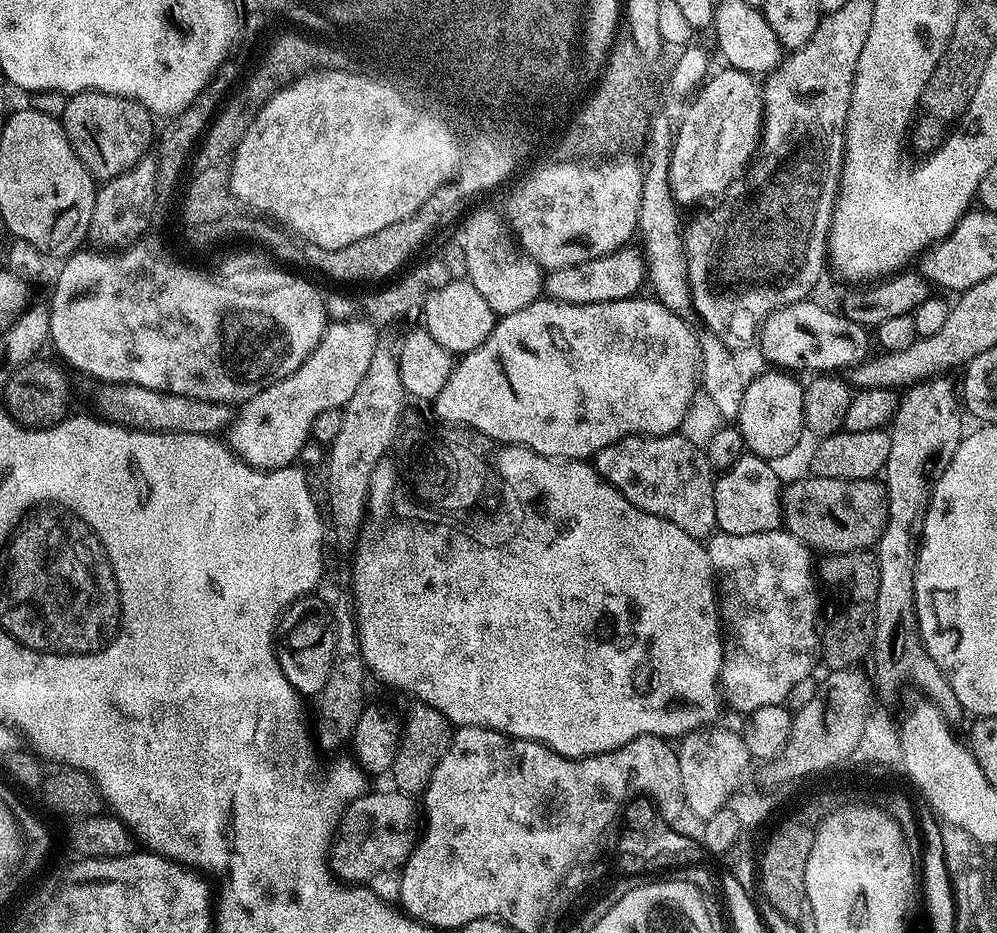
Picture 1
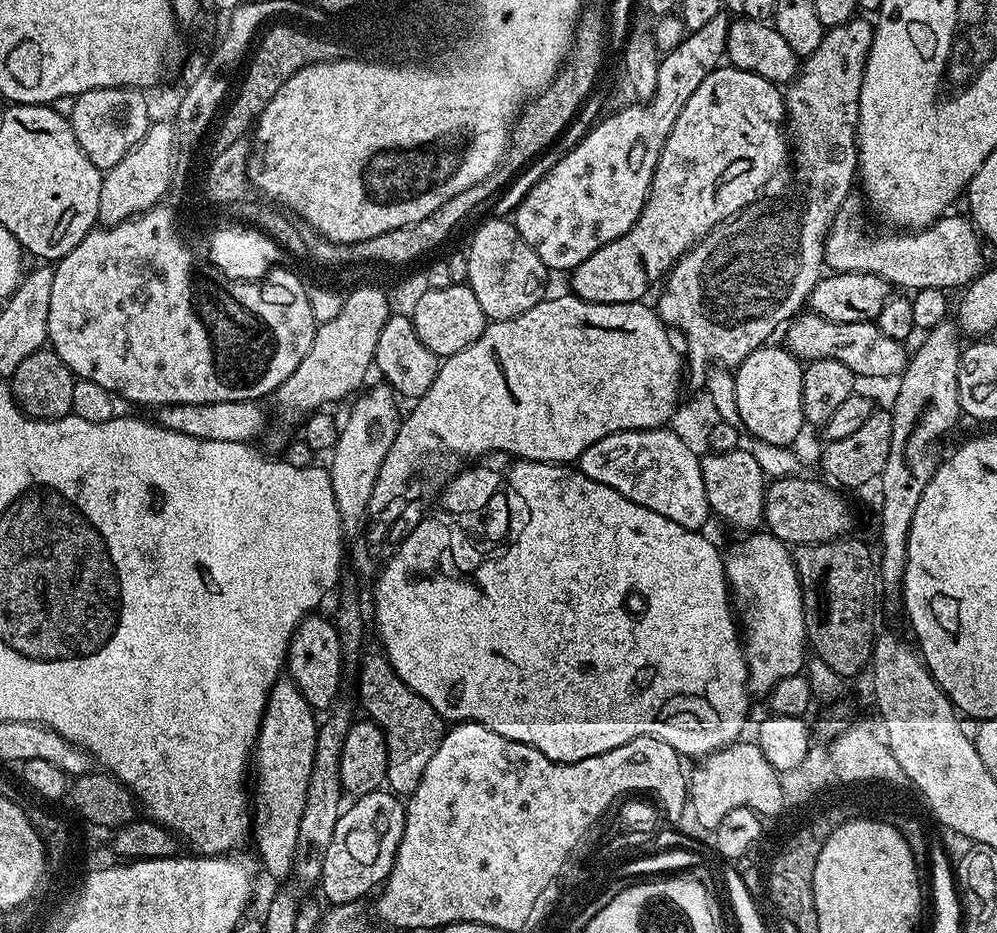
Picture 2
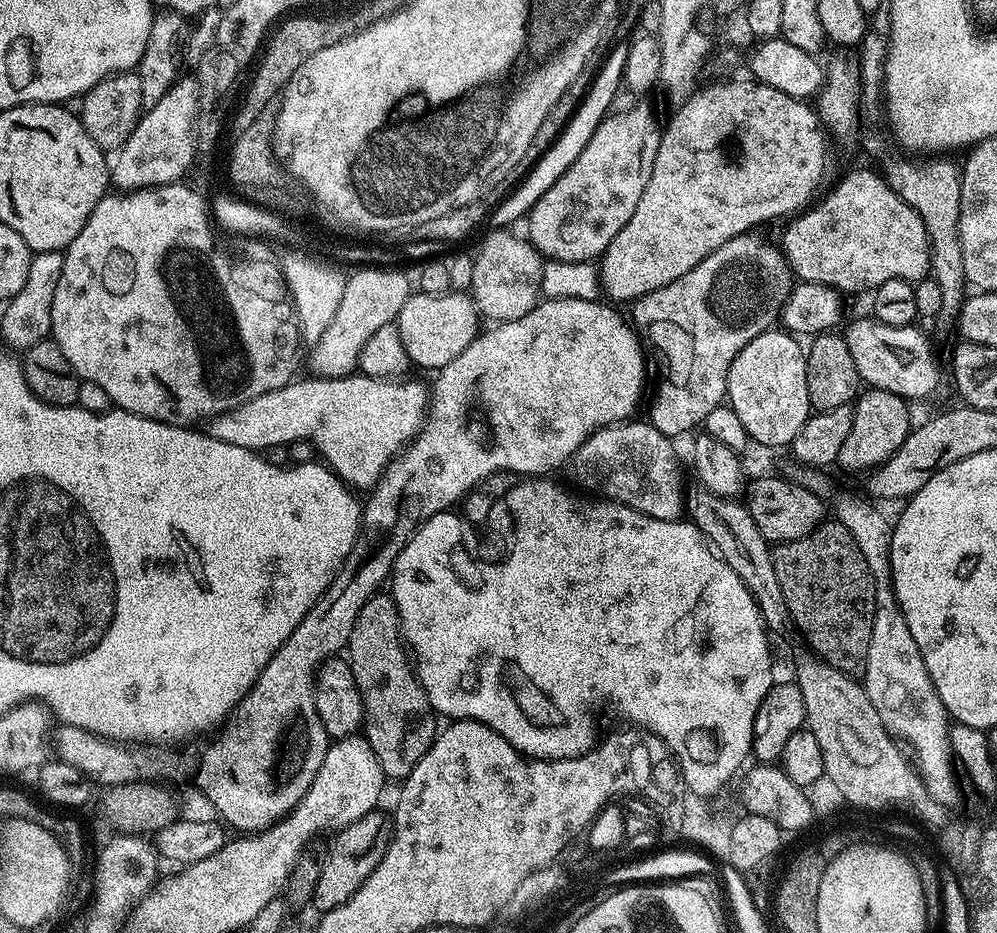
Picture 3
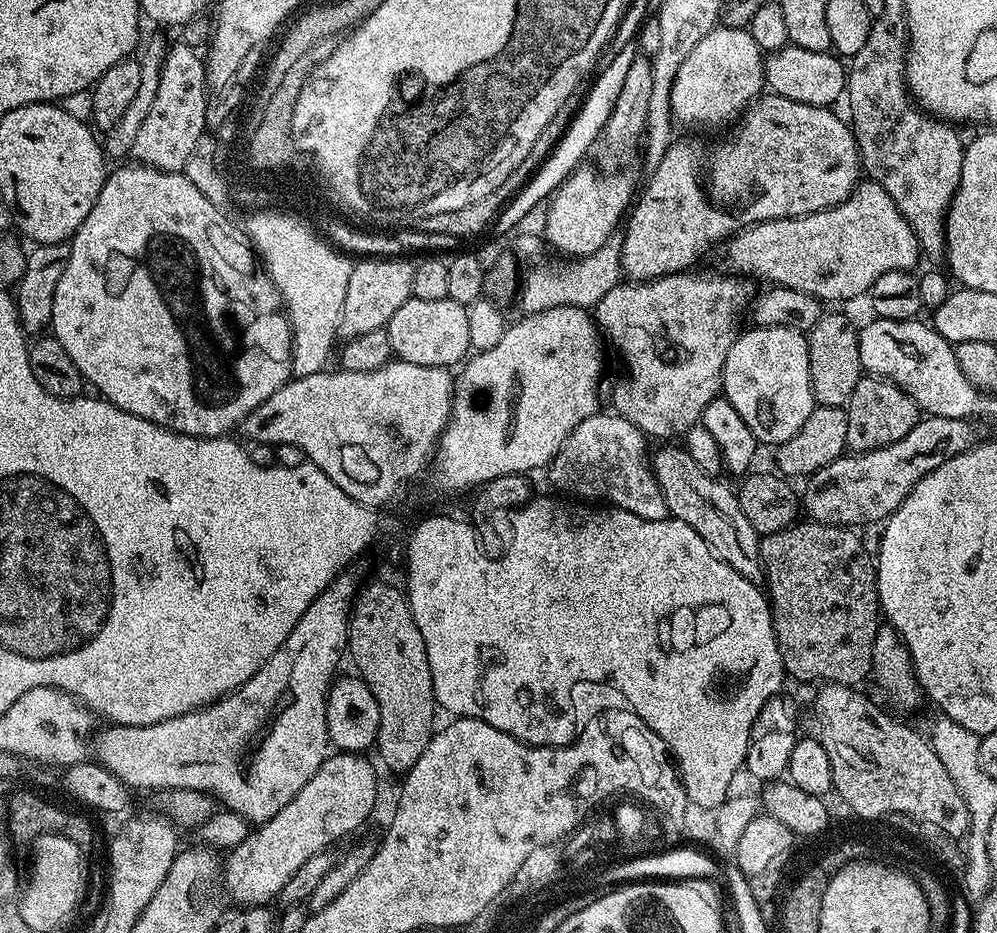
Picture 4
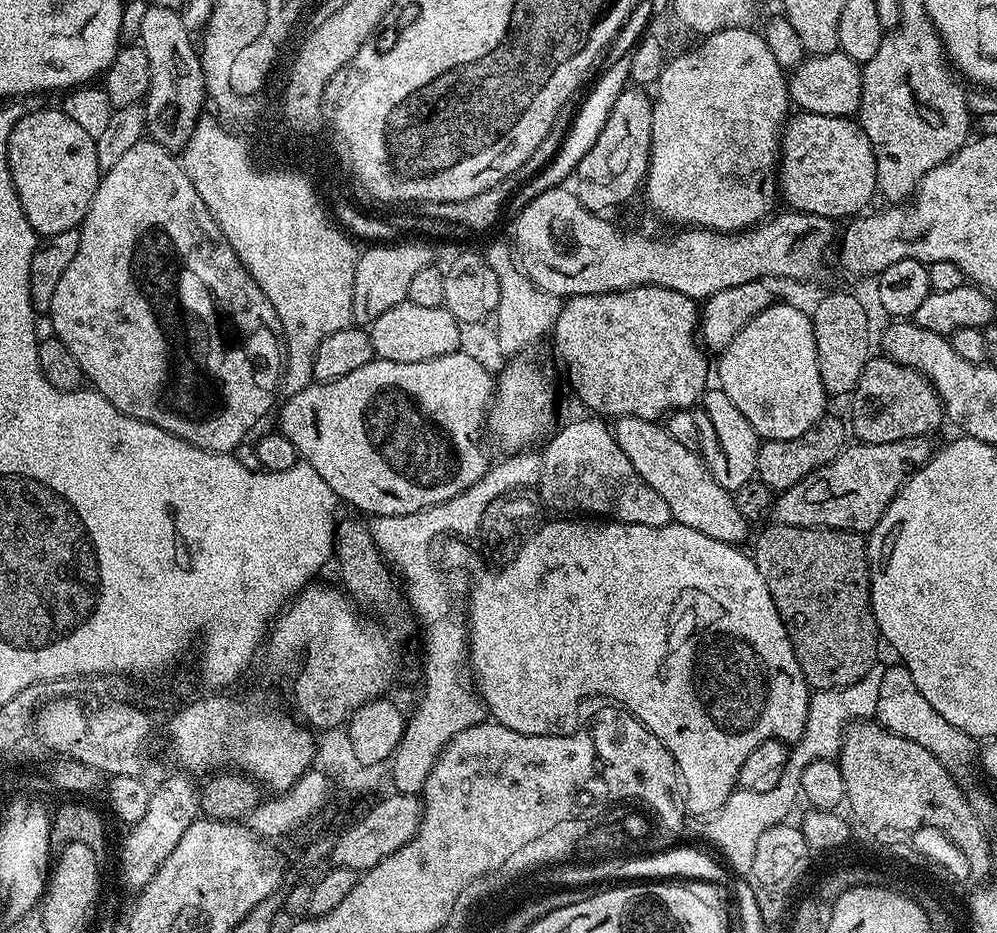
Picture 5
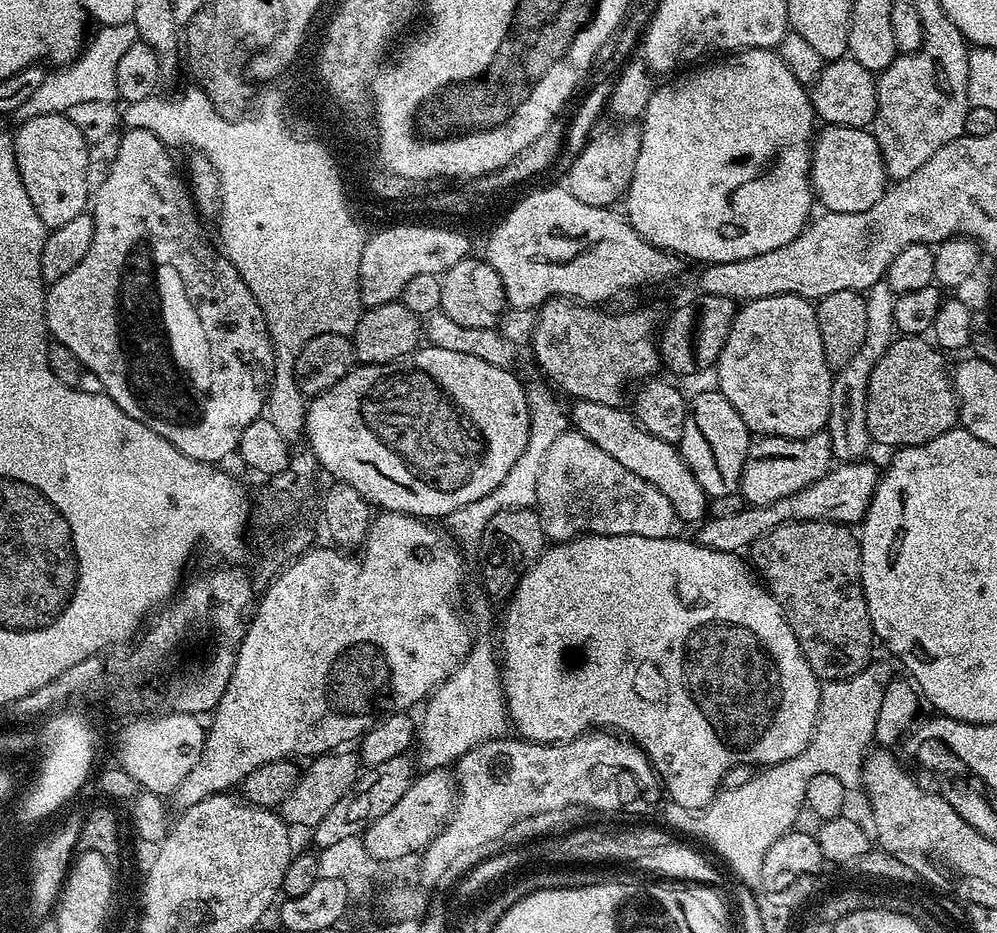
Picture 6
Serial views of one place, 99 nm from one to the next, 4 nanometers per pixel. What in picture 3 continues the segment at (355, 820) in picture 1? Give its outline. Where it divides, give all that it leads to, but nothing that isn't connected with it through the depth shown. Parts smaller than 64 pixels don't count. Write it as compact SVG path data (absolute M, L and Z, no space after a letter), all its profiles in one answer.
M383 810L367 812L358 822L350 822L345 828L339 829L323 857L322 874L318 878L315 907L320 907L321 913L329 912L332 908L342 906L370 878L370 874L382 862L388 844L392 841L393 821Z

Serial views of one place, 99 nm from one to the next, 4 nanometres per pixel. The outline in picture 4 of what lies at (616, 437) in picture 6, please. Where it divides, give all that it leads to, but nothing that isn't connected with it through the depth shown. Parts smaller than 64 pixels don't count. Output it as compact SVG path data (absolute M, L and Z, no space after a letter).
M668 442L651 453L652 473L656 475L662 498L666 498L669 515L686 522L707 542L716 555L738 574L752 583L763 579L761 566L760 537L742 512L740 498L735 487L723 484L719 475L712 475L698 466L684 446L675 448Z

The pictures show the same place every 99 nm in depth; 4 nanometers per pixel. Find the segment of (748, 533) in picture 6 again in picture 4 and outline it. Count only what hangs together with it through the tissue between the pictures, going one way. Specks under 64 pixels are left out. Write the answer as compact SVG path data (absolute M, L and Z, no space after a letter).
M925 415L906 438L890 442L890 446L839 456L830 466L822 466L822 470L807 477L804 492L802 488L803 511L808 511L812 515L809 517L818 524L860 526L856 524L879 525L887 521L926 474L981 443L976 424L975 419Z

